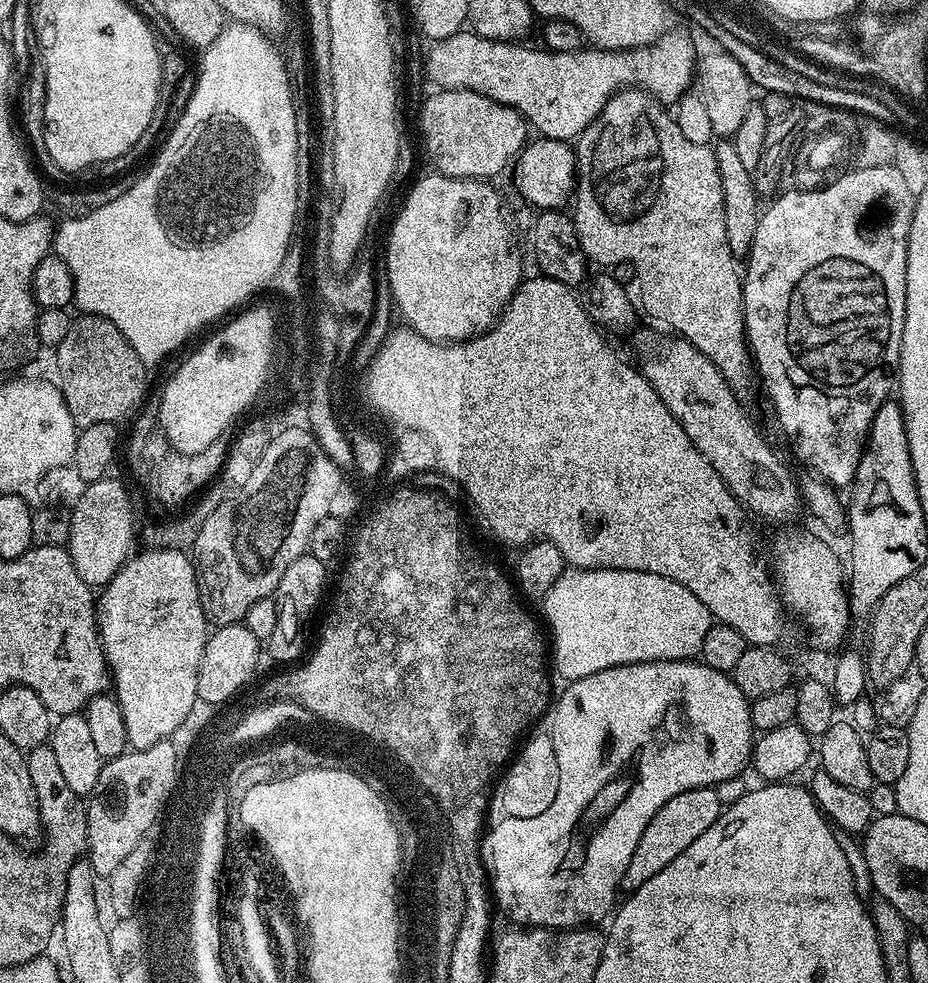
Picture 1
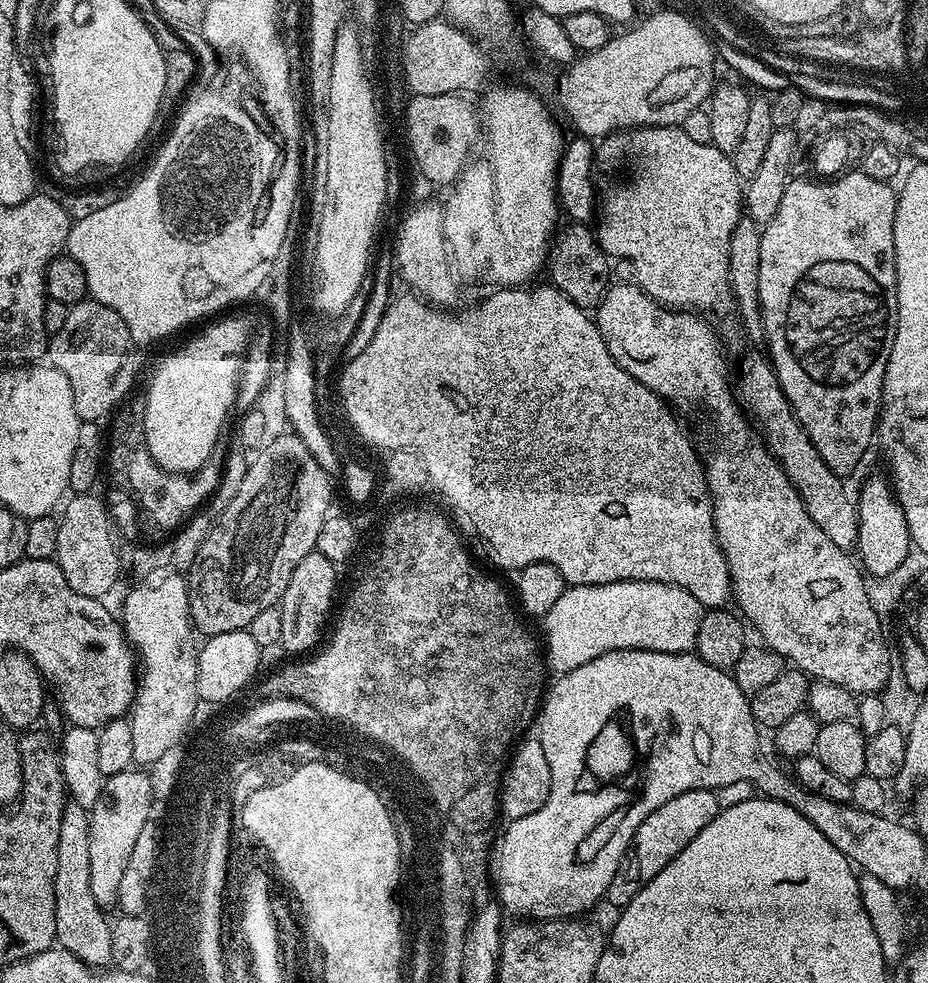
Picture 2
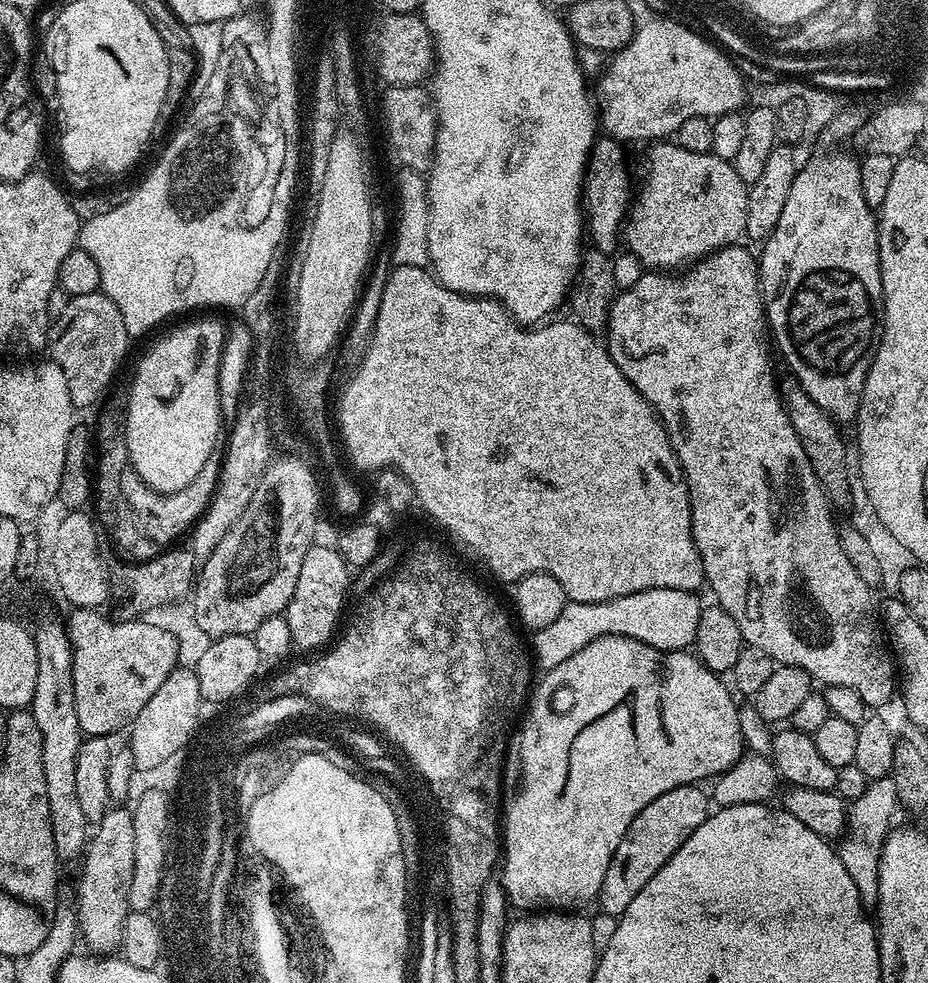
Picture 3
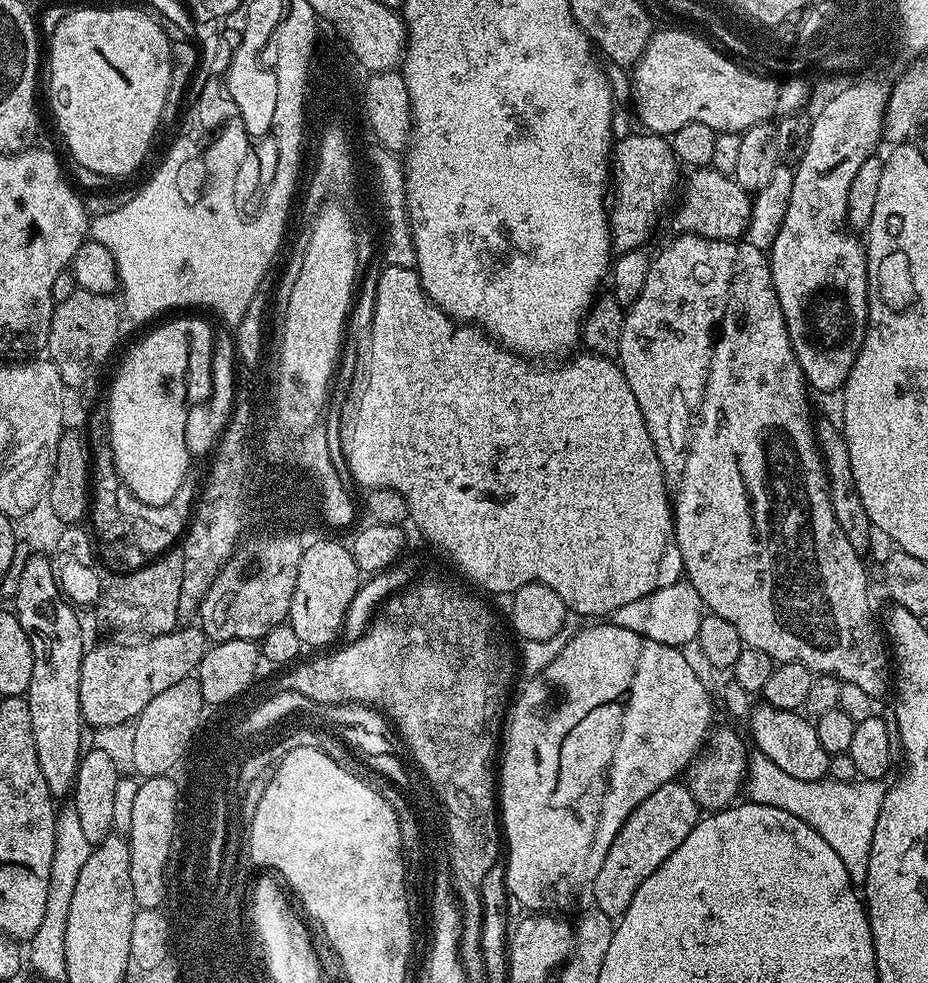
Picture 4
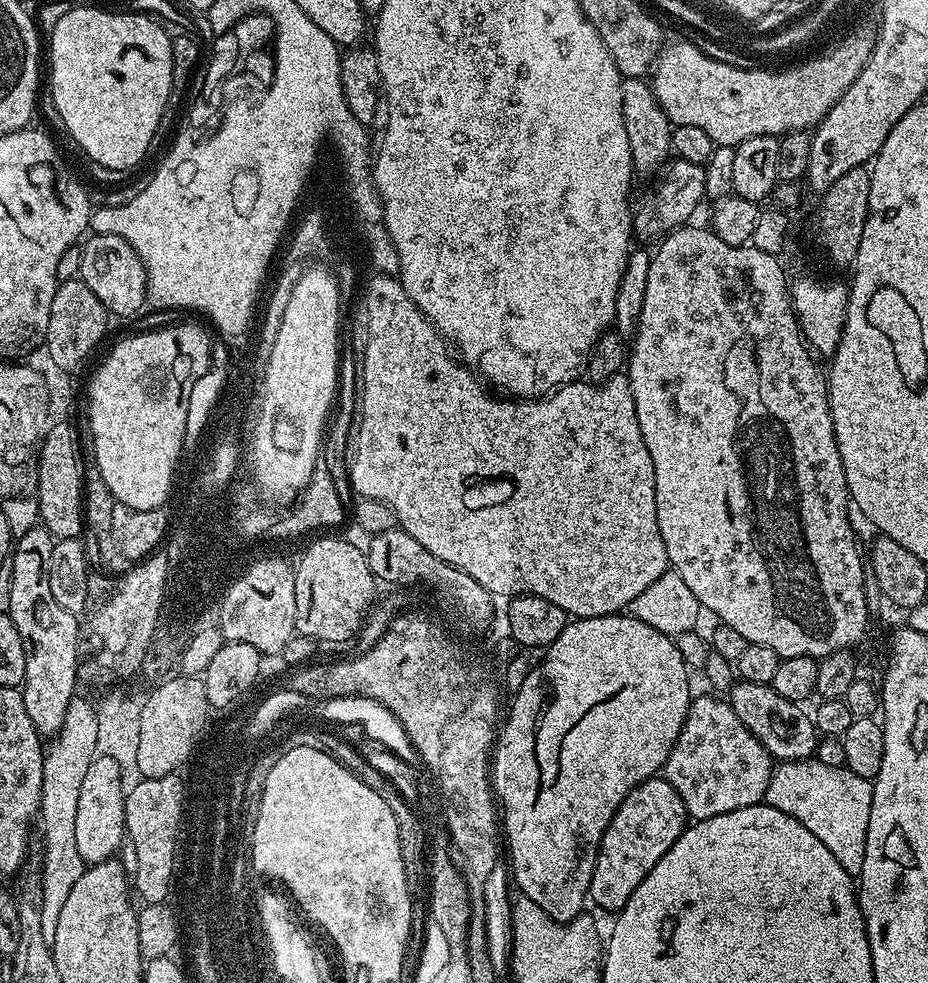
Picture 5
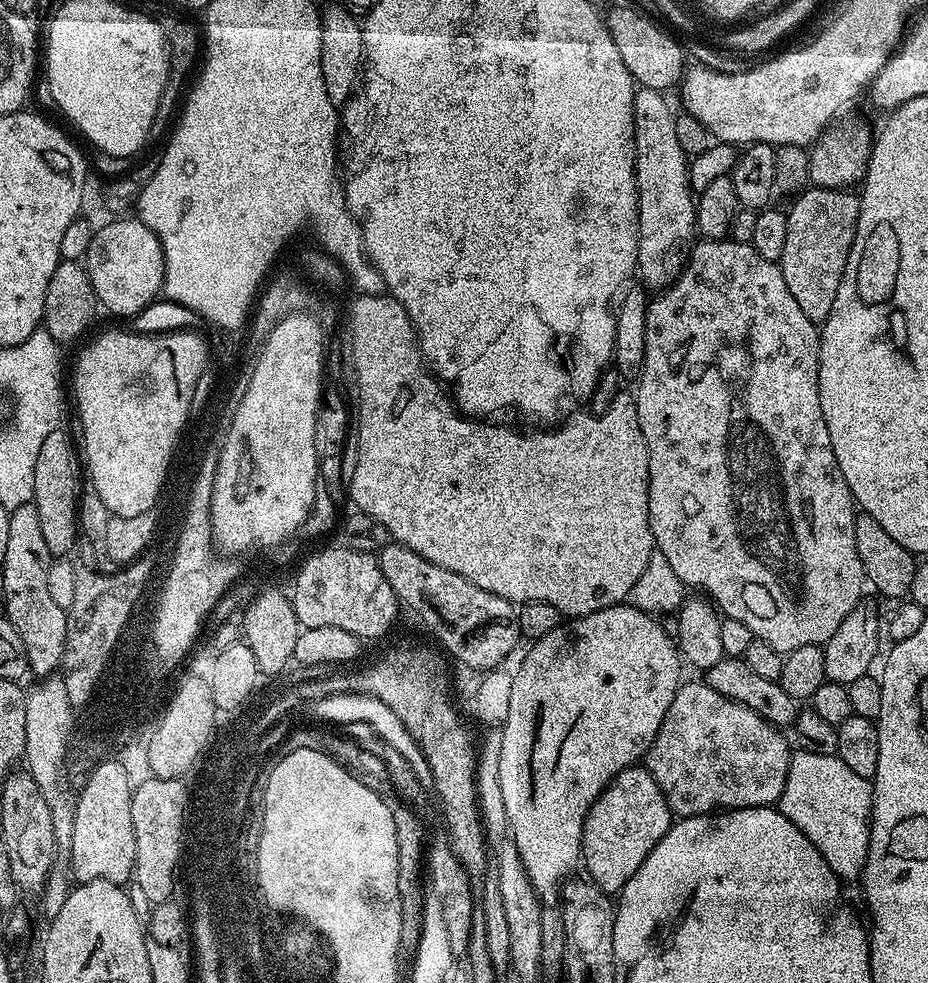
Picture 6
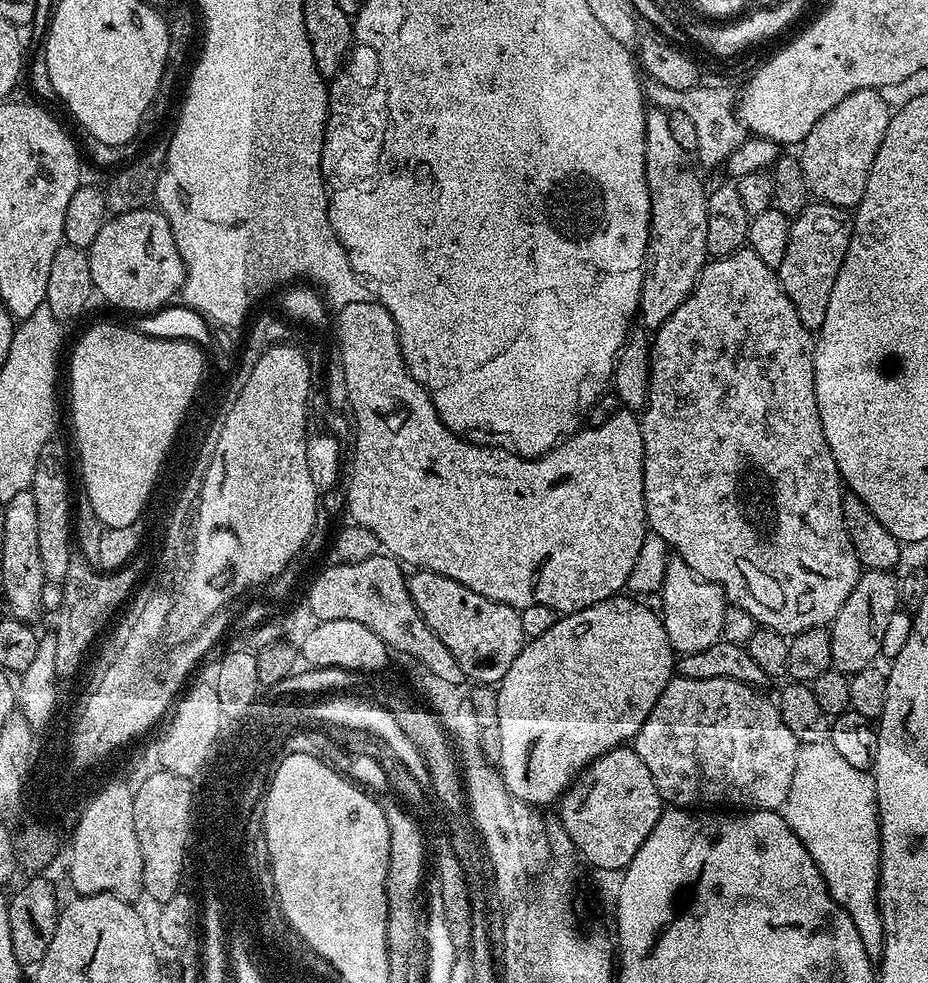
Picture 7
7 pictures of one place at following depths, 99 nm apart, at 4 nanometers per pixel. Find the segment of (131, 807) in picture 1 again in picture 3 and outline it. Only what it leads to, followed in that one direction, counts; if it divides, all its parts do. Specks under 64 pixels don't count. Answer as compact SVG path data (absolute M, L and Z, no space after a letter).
M124 806L109 807L100 823L95 825L83 853L84 865L80 868L80 904L76 908L76 922L79 935L88 943L87 951L92 954L112 954L121 947L124 927L129 914L130 878L134 878L134 818Z

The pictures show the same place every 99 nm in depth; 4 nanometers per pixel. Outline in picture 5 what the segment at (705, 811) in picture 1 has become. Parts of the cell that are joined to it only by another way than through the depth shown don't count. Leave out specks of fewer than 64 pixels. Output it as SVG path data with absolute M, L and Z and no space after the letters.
M663 775L651 776L646 782L634 786L634 790L626 794L622 806L618 806L600 839L588 891L591 903L596 903L609 914L619 912L626 902L630 902L630 894L642 886L642 878L658 866L658 858L662 858L662 854L678 842L689 820L686 806L682 806L682 798L678 798L678 792L664 780Z

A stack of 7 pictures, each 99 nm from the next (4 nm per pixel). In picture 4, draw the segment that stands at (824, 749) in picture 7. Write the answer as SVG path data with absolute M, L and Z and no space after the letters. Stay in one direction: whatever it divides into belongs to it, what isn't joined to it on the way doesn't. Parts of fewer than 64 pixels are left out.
M753 751L748 758L747 799L762 806L785 808L794 814L794 818L802 818L802 822L822 834L822 838L826 838L826 843L834 849L834 854L842 858L842 866L846 866L846 874L856 886L863 886L866 870L870 870L870 842L874 842L874 828L885 791L881 781L863 778L850 782L838 782L831 778L802 782L802 778L793 778L791 774L778 770L766 754Z

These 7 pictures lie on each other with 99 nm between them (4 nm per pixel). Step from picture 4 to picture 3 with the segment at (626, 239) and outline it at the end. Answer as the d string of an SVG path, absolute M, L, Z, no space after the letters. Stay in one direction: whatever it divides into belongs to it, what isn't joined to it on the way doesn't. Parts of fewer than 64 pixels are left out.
M604 134L592 145L592 154L586 173L586 195L582 200L582 211L586 221L586 232L594 243L595 251L609 254L617 251L616 243L622 240L622 225L634 199L634 188L628 185L628 168L624 165L624 148L621 141Z

